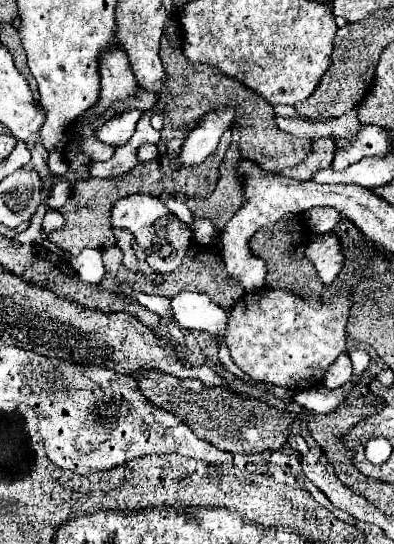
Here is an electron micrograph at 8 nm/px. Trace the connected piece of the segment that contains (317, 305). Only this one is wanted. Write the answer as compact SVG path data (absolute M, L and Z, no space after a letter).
M262 288L256 294L244 294L242 300L228 312L228 332L224 336L234 364L258 382L270 382L284 388L312 388L320 386L328 366L344 352L346 346L346 322L354 300L350 294L338 294L328 304L322 300L304 300L282 290Z

